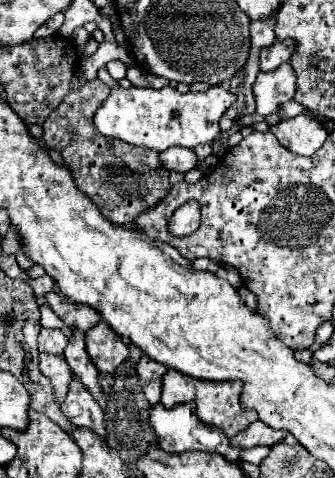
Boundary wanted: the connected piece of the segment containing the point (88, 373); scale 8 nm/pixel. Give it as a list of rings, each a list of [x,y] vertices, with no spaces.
[[[74,332],[74,336],[70,338],[70,342],[64,350],[64,358],[66,358],[72,374],[86,386],[86,390],[94,396],[94,400],[100,404],[100,408],[106,410],[106,398],[98,384],[98,370],[92,364],[92,360],[88,358],[82,332]]]

